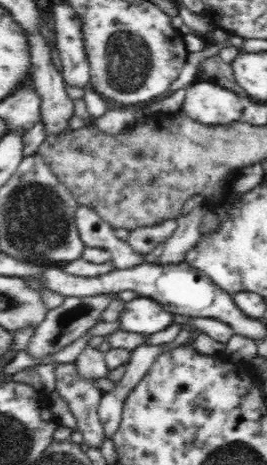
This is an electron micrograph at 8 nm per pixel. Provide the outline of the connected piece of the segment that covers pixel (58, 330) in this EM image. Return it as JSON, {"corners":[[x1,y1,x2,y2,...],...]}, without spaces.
{"corners":[[107,293,107,295,91,295,91,297,65,297,60,306,48,309,24,350,37,359,61,351,91,329,100,320,103,310,116,296,113,293]]}

